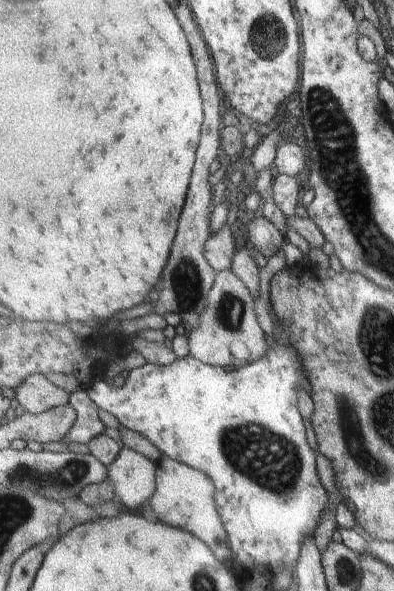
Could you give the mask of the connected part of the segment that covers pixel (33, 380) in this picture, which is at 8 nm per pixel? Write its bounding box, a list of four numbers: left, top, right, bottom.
[16,374,70,415]

